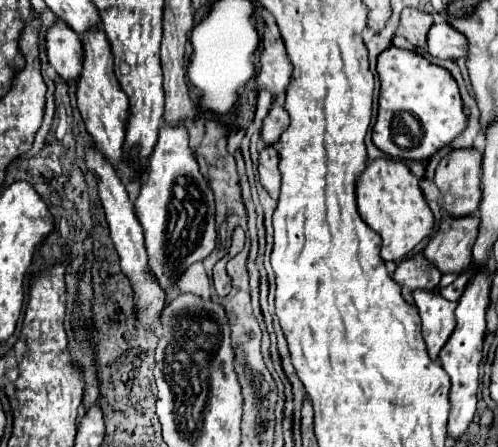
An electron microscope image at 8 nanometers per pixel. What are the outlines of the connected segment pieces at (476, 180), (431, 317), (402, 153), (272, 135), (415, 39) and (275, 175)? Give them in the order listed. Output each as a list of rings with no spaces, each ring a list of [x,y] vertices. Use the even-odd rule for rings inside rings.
[[[475,148],[449,152],[437,166],[435,184],[439,188],[437,200],[441,206],[449,206],[451,216],[477,212],[481,202],[481,154]]]
[[[423,290],[413,292],[413,298],[419,308],[421,330],[423,330],[423,340],[427,344],[427,352],[431,360],[437,360],[439,350],[449,340],[455,328],[453,310],[457,302],[445,300],[439,292],[423,292]]]
[[[391,46],[379,54],[377,74],[381,92],[373,144],[381,152],[399,160],[429,160],[467,128],[469,118],[463,110],[459,86],[449,70],[431,64],[413,50]]]
[[[273,104],[269,108],[267,118],[263,120],[263,130],[261,130],[261,140],[265,140],[265,144],[275,144],[279,142],[279,136],[287,130],[289,124],[289,116],[285,112],[285,108]]]
[[[405,8],[401,12],[401,26],[397,30],[397,34],[403,34],[403,38],[407,38],[407,42],[411,42],[415,48],[425,50],[427,48],[427,32],[431,30],[433,24],[433,16],[413,10],[413,8]]]
[[[265,146],[259,152],[259,182],[269,192],[269,196],[277,200],[279,186],[281,186],[281,174],[279,174],[279,154],[273,146]]]

